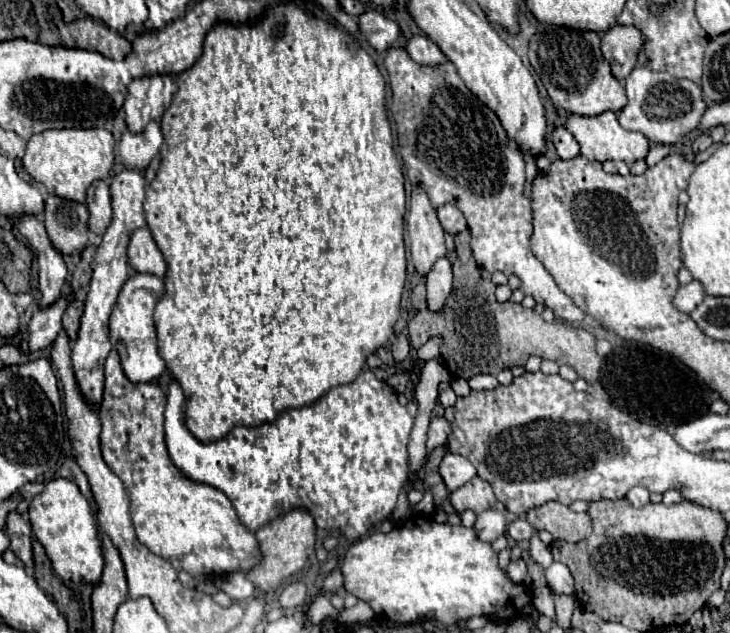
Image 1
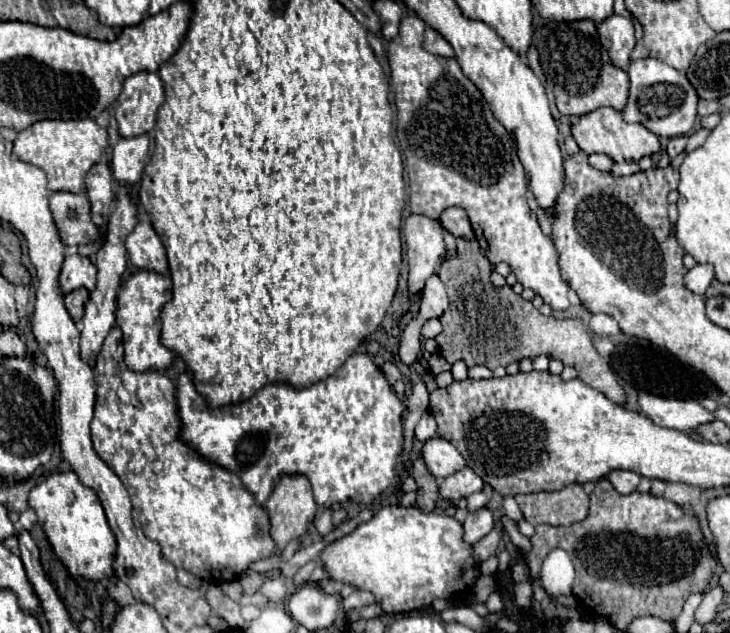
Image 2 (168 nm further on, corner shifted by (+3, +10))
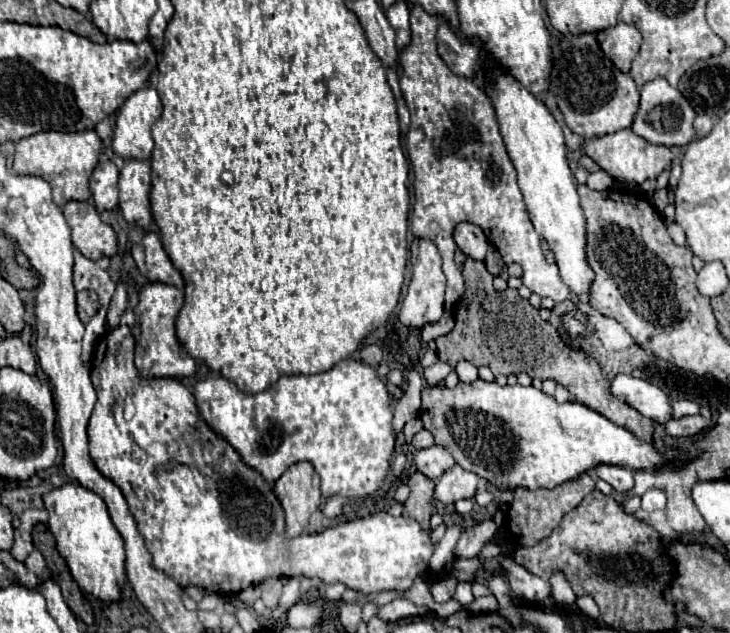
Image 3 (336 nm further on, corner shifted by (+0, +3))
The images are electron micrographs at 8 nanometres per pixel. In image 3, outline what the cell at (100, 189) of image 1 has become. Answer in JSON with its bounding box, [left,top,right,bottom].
[89,158,119,212]

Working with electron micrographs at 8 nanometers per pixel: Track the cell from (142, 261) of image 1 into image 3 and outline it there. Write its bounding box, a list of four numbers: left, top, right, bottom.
[131,232,183,288]

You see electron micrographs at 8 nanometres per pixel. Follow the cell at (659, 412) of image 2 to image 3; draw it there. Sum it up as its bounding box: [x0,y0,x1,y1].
[609,372,671,424]

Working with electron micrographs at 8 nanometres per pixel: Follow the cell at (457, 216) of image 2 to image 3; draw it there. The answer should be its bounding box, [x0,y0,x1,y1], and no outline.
[455,222,489,260]

